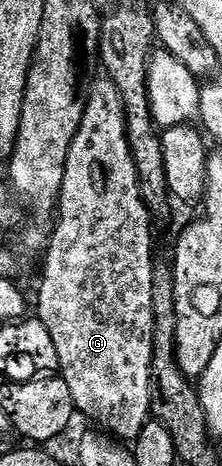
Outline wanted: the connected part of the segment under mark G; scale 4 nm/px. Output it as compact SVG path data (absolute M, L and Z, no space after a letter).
M93 78L87 88L84 116L66 157L58 218L42 255L44 276L36 295L35 314L53 339L59 361L58 375L69 386L77 412L94 421L108 423L106 429L112 437L130 443L151 418L152 225L148 221L150 212L140 192L138 169L128 144L124 102L112 79L99 78Z

